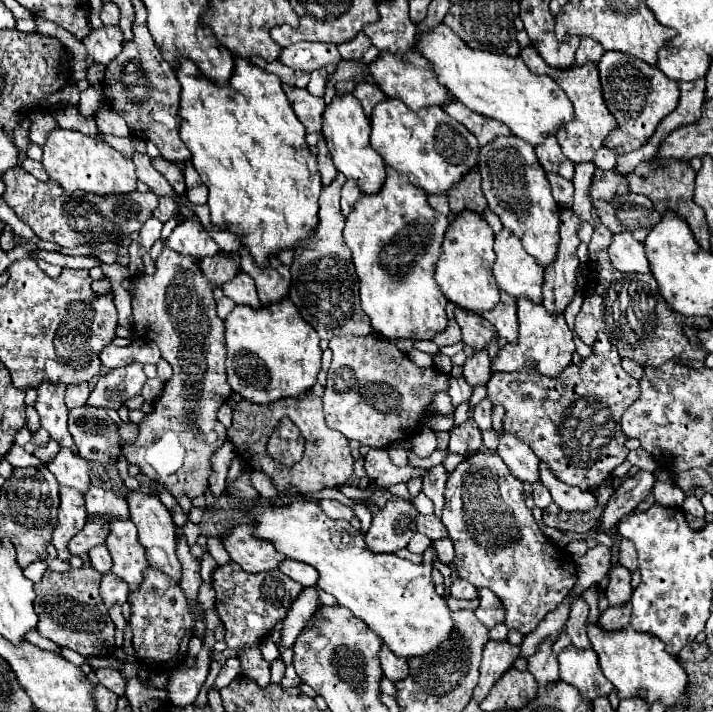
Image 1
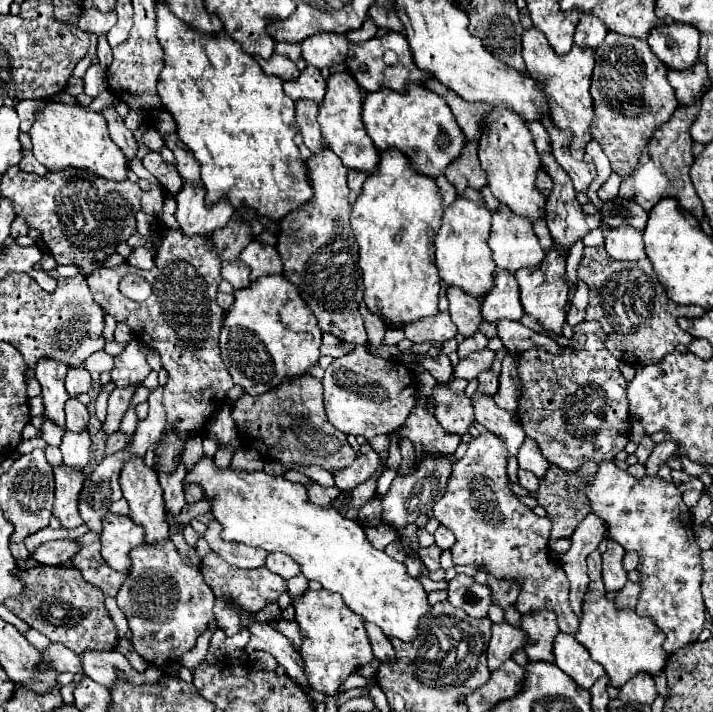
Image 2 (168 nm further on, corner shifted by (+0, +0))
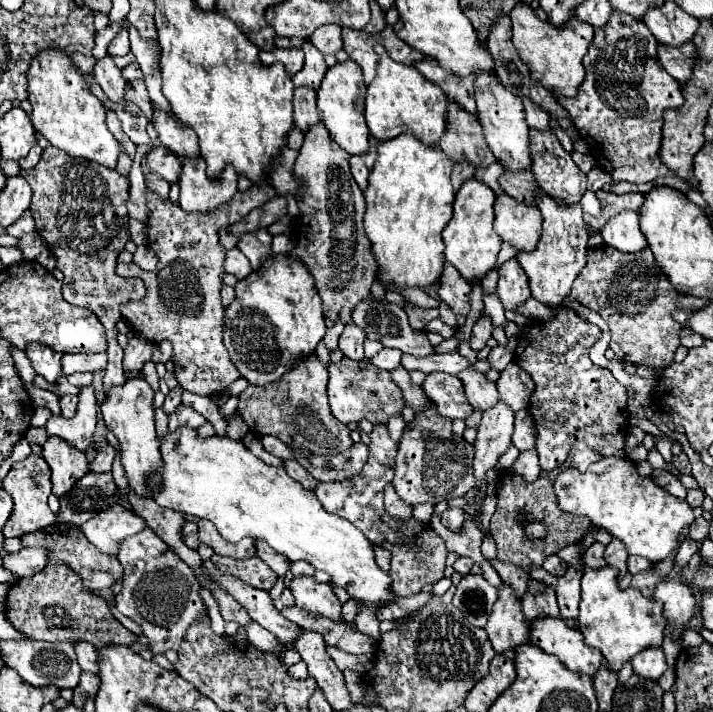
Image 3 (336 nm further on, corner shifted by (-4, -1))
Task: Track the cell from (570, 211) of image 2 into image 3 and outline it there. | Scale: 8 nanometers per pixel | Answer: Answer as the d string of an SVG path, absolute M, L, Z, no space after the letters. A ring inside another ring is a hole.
M530 128L530 156L532 156L532 172L536 176L542 190L550 192L560 204L578 204L582 194L586 192L586 174L578 170L578 166L572 162L570 154L562 148L558 138L552 130L536 130Z

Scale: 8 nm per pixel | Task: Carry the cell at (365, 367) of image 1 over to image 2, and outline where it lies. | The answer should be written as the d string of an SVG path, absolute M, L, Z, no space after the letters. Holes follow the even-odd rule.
M356 345L354 351L334 359L324 373L324 405L330 423L346 435L362 435L372 441L376 435L396 433L412 413L418 387L414 373L402 363L390 363L372 355L366 345Z

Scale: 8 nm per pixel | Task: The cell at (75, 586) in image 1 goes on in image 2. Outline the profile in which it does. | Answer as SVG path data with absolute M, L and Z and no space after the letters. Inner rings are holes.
M38 565L20 571L20 577L26 583L26 593L22 593L22 599L6 601L6 607L32 629L40 631L54 643L62 643L74 653L84 653L88 649L112 651L118 645L116 627L104 607L102 591L84 581L76 567Z

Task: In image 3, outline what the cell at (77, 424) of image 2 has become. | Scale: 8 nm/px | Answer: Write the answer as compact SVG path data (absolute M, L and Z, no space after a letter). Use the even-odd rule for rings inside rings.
M62 396L60 398L60 408L62 408L64 418L72 418L74 416L76 404L78 404L78 396Z

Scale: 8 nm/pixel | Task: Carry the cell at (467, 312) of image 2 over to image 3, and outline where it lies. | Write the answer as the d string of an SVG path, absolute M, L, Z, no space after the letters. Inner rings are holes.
M444 262L442 276L438 278L438 296L454 310L454 314L468 316L470 284L458 274L458 270L454 270L454 266L450 266L450 262Z

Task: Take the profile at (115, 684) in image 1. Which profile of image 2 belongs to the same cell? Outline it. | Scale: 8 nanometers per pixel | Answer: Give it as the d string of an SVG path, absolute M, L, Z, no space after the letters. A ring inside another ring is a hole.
M90 651L90 653L82 653L82 671L86 677L90 677L92 681L104 685L106 689L114 689L116 681L118 681L118 671L122 671L126 675L126 681L130 681L132 685L144 685L144 683L158 683L164 677L162 669L156 667L148 667L144 673L138 673L128 659L114 651Z

